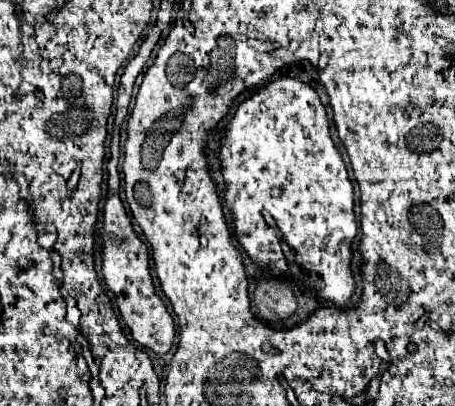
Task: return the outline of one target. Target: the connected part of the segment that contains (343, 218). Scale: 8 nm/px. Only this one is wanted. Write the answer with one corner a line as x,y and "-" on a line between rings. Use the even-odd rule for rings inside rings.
278,78
246,98
220,134
222,144
218,158
222,162
222,176
226,182
224,202
232,214
236,238
250,260
274,276
298,276
298,272
310,270
322,280
318,296
334,302
336,306
346,306
356,290
352,272
352,242
358,232
354,216
354,190
342,154
330,138
330,122
318,92
296,78
-
262,210
274,218
278,230
268,226
-
282,238
296,250
294,260
286,258

